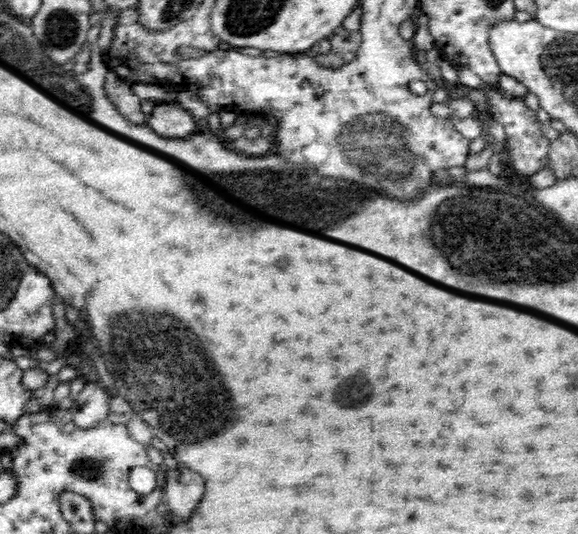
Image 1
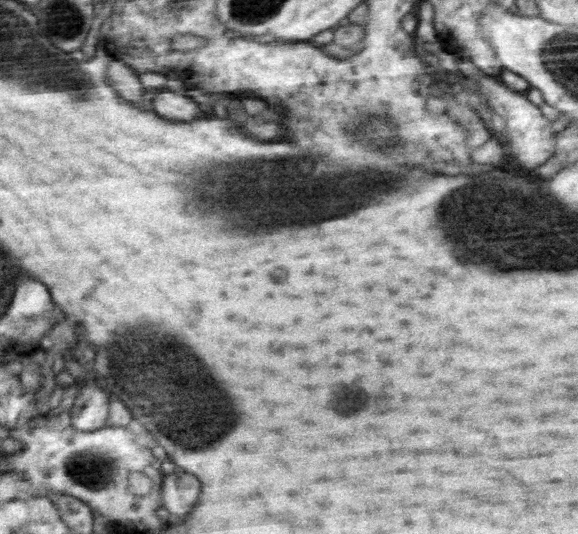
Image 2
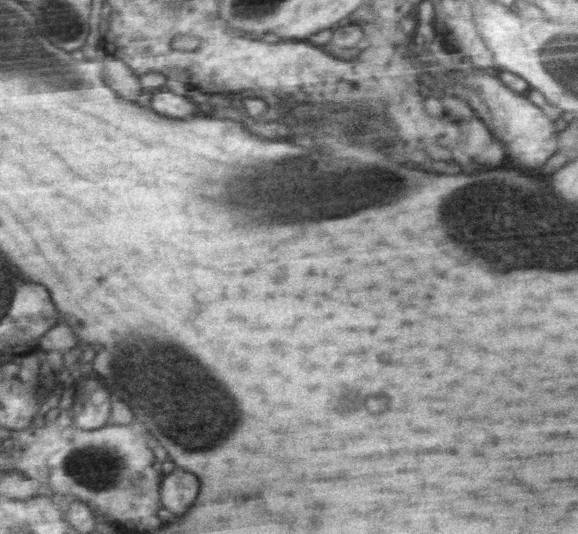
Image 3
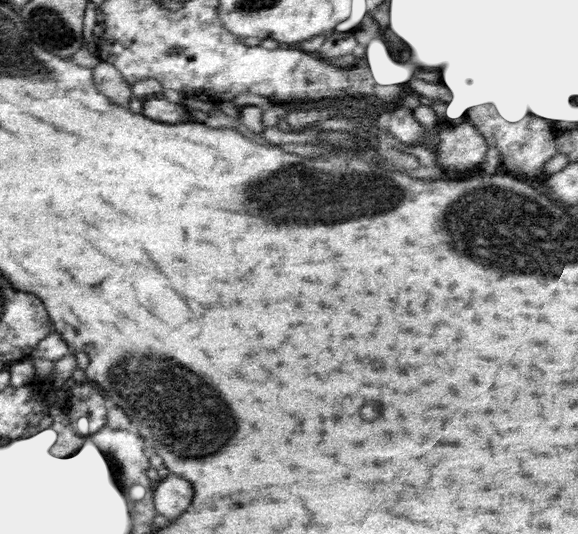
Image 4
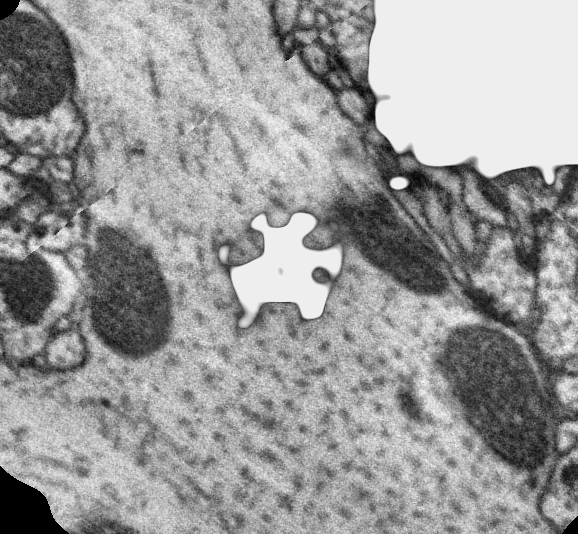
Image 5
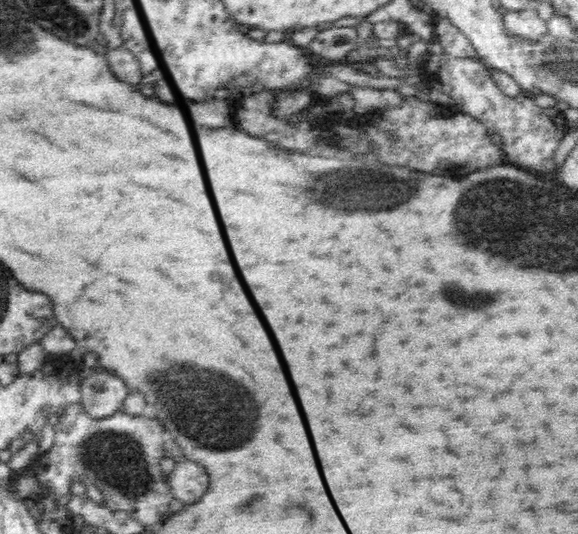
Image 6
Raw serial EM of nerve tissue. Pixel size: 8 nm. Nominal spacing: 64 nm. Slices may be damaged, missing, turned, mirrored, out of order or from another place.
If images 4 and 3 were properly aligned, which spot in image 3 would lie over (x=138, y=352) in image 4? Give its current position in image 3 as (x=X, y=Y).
(x=144, y=345)

